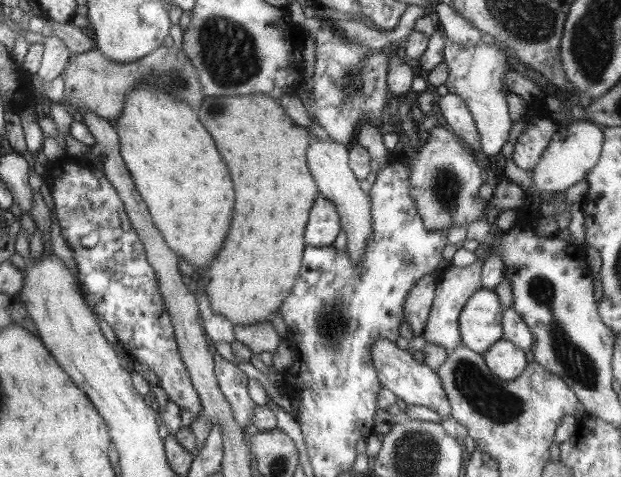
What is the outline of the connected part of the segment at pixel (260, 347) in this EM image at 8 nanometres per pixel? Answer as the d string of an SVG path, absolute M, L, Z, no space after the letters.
M271 321L255 323L254 325L237 325L234 327L235 340L249 347L255 354L263 351L274 353L277 345L281 344L282 338L273 329Z

